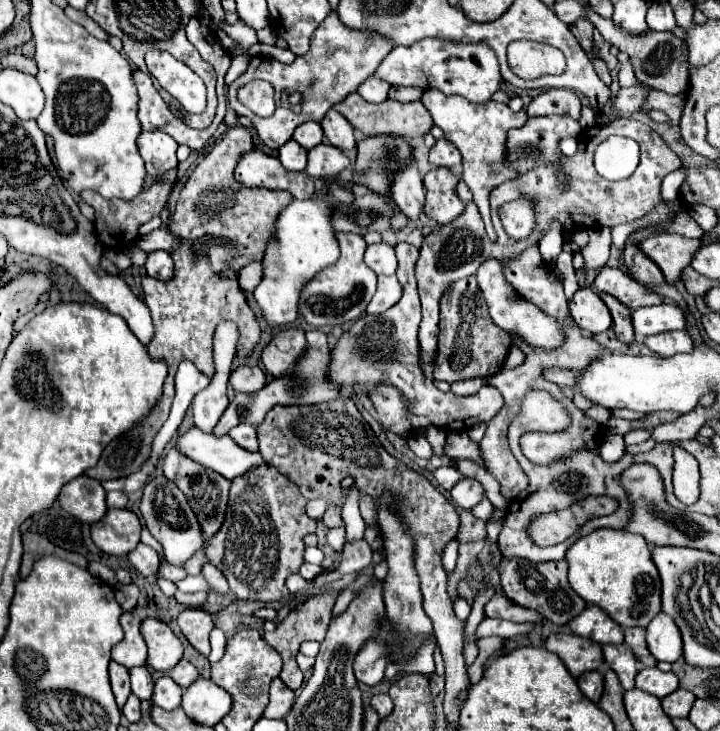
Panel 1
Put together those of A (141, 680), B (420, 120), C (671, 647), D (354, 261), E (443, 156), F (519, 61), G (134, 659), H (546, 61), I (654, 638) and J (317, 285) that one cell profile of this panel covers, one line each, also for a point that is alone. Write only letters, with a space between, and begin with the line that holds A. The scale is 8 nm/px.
A
B
C I
D J
E
F H
G

